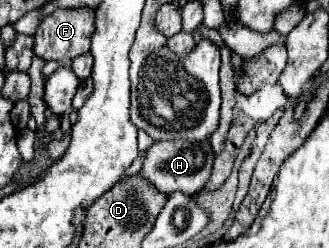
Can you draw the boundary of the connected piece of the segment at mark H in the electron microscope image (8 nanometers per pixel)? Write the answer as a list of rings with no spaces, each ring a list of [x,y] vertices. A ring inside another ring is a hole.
[[[176,139],[176,141],[156,141],[144,159],[142,175],[156,185],[158,191],[172,195],[172,191],[186,191],[188,195],[196,195],[208,181],[214,153],[212,149],[200,149],[202,143],[190,141],[190,139]]]

